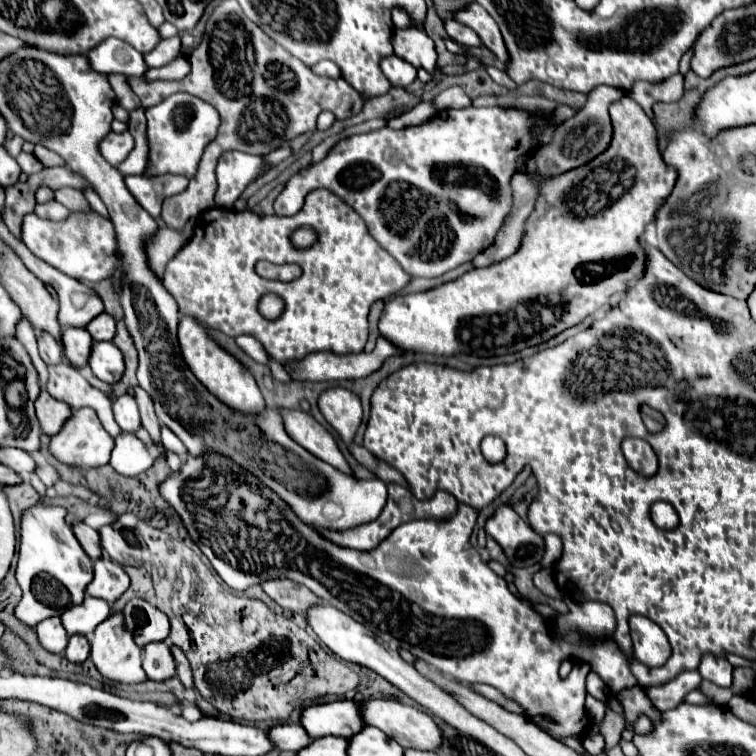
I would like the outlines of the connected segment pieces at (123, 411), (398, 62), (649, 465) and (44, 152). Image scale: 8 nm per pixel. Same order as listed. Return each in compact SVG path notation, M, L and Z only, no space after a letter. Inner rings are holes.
M125 393L117 401L113 401L113 413L115 413L115 421L125 433L133 433L141 425L137 403L131 393Z
M397 55L381 59L381 71L393 87L409 87L417 77L417 69Z
M627 437L623 439L621 447L623 447L623 455L631 469L643 475L653 475L657 471L657 455L651 449L651 445L647 445L643 439Z
M35 145L35 151L33 151L33 155L45 165L45 167L55 167L55 165L63 165L63 159L55 153L55 151L51 151L51 149L47 149L47 147L43 147L43 145Z

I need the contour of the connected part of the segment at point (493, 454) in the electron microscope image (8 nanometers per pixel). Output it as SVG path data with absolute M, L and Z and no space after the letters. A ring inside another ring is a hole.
M493 435L485 437L481 443L481 449L489 461L503 461L503 457L505 457L505 445L499 437L493 437Z

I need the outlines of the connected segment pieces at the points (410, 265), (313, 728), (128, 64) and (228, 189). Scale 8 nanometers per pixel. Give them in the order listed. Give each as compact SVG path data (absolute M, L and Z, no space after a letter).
M467 107L467 109L445 109L445 111L439 111L433 119L429 119L429 121L425 121L423 125L413 125L413 127L405 127L405 129L391 129L391 127L383 127L383 129L379 129L379 131L373 131L373 133L367 133L367 135L353 135L353 137L347 137L347 139L343 139L343 141L339 141L329 153L327 153L327 157L323 159L323 161L319 161L319 163L313 163L313 165L309 165L309 167L303 167L301 171L297 171L287 183L285 183L285 187L283 187L283 191L279 193L279 197L275 199L275 215L293 215L293 213L297 213L301 207L303 207L303 201L305 201L305 197L307 197L307 193L311 193L313 189L319 189L319 187L325 187L325 189L329 189L331 193L335 193L335 195L339 195L349 207L353 207L359 215L361 215L361 219L367 223L367 227L369 227L369 231L371 231L371 235L375 237L375 241L389 253L389 255L393 255L395 259L397 259L397 263L403 267L403 271L405 273L409 273L411 277L439 277L439 275L443 275L445 271L449 271L449 269L455 269L457 265L461 265L461 263L467 263L467 261L471 261L479 251L483 251L487 245L491 245L491 239L495 237L495 231L499 231L499 227L501 227L501 223L503 223L503 219L505 219L505 215L509 213L509 209L511 209L511 189L509 189L509 179L511 179L511 175L517 171L517 163L519 163L519 159L521 157L527 157L527 153L533 153L535 149L537 149L537 145L543 145L543 143L547 143L547 139L551 139L551 135L553 135L553 129L555 129L555 125L549 125L549 127L545 127L543 129L543 133L541 133L541 137L539 137L539 141L535 141L533 137L531 137L531 127L533 125L537 125L537 123L541 123L545 117L547 117L549 113L545 113L545 115L529 115L529 113L523 113L523 111L515 111L515 109L511 109L511 111L505 111L505 109L477 109L477 107Z
M333 701L309 705L307 709L303 709L301 727L313 739L325 735L351 739L351 735L359 733L365 725L359 719L359 709L355 701Z
M105 39L99 47L93 47L87 57L91 67L105 75L125 73L129 77L143 77L147 71L143 55L121 39Z
M227 151L221 155L216 167L219 189L215 194L215 205L221 209L233 209L233 204L243 189L263 173L263 159L243 151Z

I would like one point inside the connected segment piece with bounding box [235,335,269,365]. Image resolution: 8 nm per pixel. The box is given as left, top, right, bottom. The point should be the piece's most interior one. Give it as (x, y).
(250, 345)

